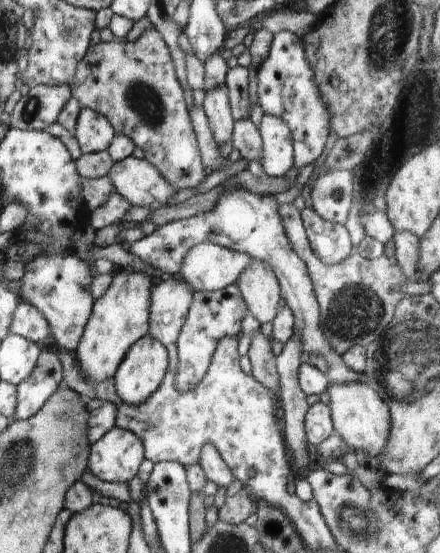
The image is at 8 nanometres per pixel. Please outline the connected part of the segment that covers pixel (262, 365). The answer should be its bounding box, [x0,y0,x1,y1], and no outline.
[248,331,279,390]

